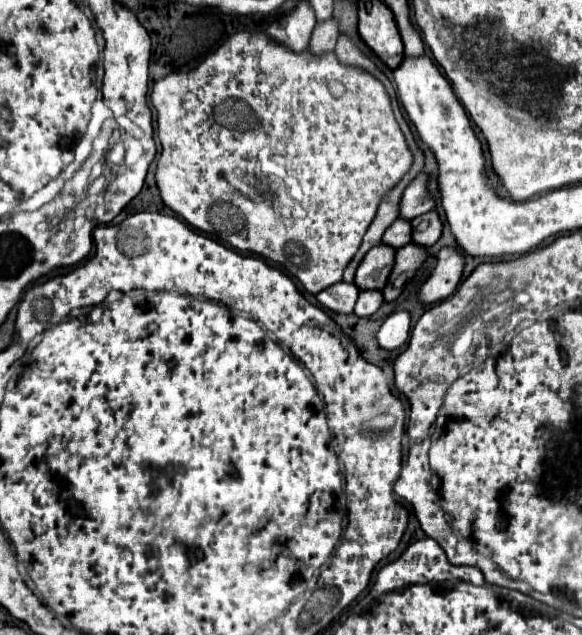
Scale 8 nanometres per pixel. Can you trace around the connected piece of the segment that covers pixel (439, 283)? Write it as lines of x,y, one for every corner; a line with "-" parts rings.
444,247
438,253
438,261
436,261
436,267
432,269
430,277
418,289
420,303
430,305
430,303
438,303
442,299
448,299
460,283
462,267
464,267
464,257
458,255
450,247

